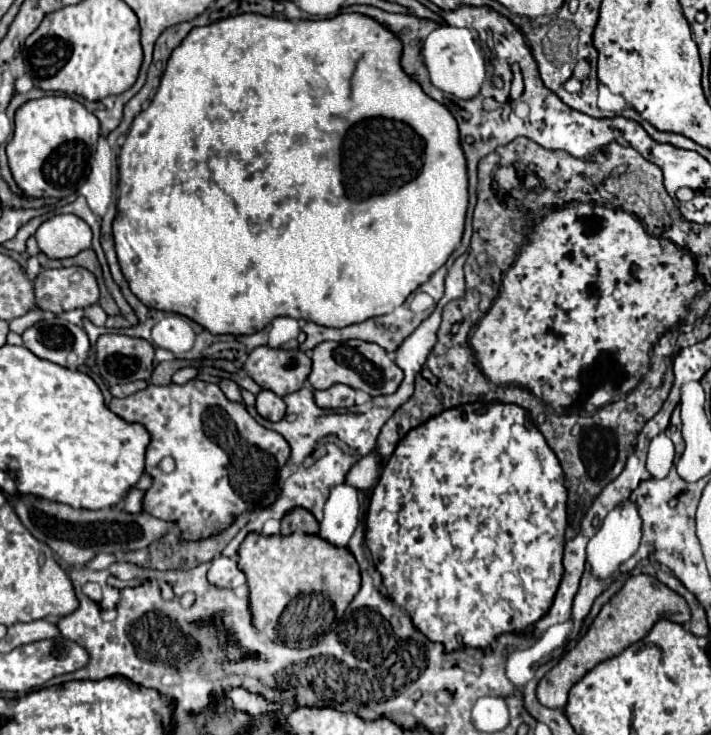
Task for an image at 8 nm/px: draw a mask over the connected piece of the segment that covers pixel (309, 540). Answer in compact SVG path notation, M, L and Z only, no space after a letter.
M249 533L239 549L239 569L247 577L249 611L257 633L275 643L295 649L307 649L309 645L317 645L317 641L323 641L325 633L329 633L331 625L341 619L341 613L345 613L345 609L361 589L359 565L349 549L333 547L317 535L295 533L289 537L263 537L257 533Z

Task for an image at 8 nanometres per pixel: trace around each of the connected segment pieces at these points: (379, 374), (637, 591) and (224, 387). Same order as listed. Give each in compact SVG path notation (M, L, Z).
M349 339L349 341L323 341L313 349L313 371L309 375L309 383L313 389L327 389L335 383L343 383L349 385L353 389L361 389L373 397L377 395L389 395L393 393L401 379L403 379L403 371L395 365L395 361L391 361L385 353L385 349L381 349L375 343L367 343L367 341L359 341L359 339Z
M637 575L627 579L627 583L601 607L599 615L591 623L589 631L579 639L579 643L551 671L543 675L543 679L537 685L537 699L541 701L541 705L565 707L567 693L573 683L577 683L597 663L619 655L631 643L643 639L649 633L649 629L655 625L655 621L659 621L661 617L675 623L687 623L691 619L689 605L685 603L683 597L679 597L667 585L661 585L661 581L657 581L655 577Z
M221 377L221 379L219 379L219 387L221 387L221 391L225 393L225 397L227 397L229 401L237 401L237 403L243 401L243 399L241 399L241 389L239 389L239 385L237 385L233 379Z

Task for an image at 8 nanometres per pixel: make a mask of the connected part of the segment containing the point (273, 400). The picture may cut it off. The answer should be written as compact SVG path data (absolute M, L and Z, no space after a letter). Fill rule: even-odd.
M261 391L257 395L257 413L269 421L281 421L285 415L285 403L273 391Z

